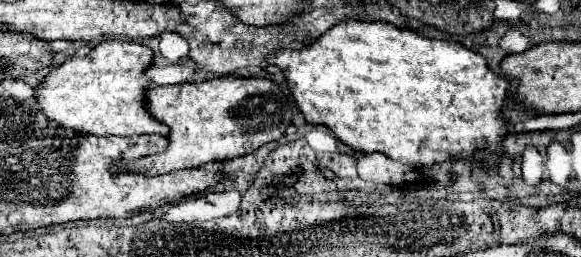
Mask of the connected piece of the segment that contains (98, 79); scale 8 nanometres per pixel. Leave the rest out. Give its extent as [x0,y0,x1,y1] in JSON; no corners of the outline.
[36,41,168,135]

